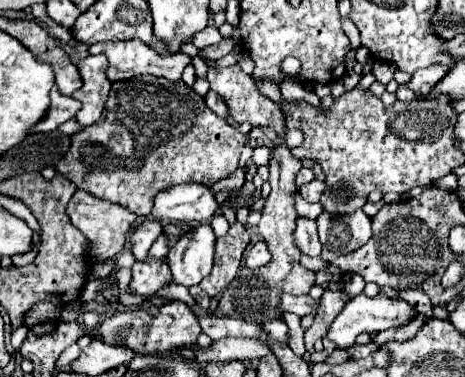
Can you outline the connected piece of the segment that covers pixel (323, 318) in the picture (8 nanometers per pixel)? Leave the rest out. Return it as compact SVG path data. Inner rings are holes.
M327 288L321 296L321 304L319 304L319 310L315 314L315 322L313 326L305 332L305 348L307 352L313 352L313 344L315 340L321 338L321 334L325 334L329 322L335 318L337 310L341 310L341 306L349 300L347 294L343 294L341 290L331 290Z

